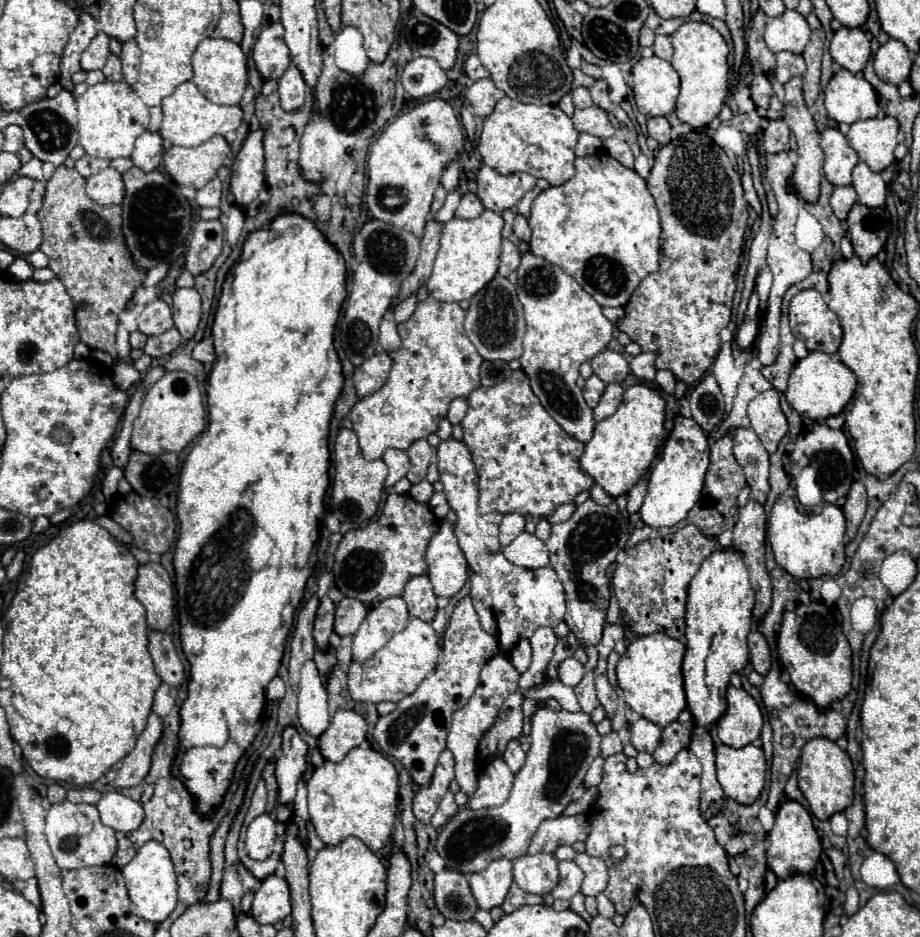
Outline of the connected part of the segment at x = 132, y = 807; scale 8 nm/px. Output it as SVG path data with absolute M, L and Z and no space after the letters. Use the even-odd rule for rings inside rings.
M116 790L104 792L102 798L98 800L96 808L100 812L102 824L106 824L114 830L120 830L120 832L136 830L144 818L142 806L136 800L132 800L130 796L124 796Z

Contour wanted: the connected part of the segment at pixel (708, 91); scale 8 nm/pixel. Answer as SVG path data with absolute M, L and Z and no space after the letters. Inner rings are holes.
M686 22L672 36L674 54L670 64L680 76L682 88L676 102L676 116L680 122L686 122L692 128L702 128L710 124L722 110L726 102L726 86L728 86L728 46L722 36L706 22Z

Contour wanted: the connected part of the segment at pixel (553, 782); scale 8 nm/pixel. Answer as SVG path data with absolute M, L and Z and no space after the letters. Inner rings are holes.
M542 704L532 714L530 750L526 762L516 772L514 786L504 804L492 808L472 810L460 808L438 834L436 852L446 860L448 868L458 872L480 872L494 858L518 860L526 854L528 844L536 828L544 820L554 820L558 814L552 808L566 808L572 802L572 792L584 780L584 774L594 758L600 754L600 736L584 712L572 714L566 710L554 710ZM548 782L550 782L550 806L548 806Z

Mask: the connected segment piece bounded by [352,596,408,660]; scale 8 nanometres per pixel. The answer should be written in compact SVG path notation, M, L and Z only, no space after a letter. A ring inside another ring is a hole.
M400 596L386 598L378 602L364 622L360 624L358 632L354 634L354 658L366 660L374 652L378 652L394 634L398 634L408 622L406 602Z

